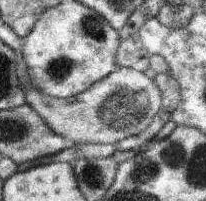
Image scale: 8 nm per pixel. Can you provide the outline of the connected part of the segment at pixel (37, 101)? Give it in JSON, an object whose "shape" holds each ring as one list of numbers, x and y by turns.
{"shape":[[24,67,20,69,18,78,26,95,26,103,43,118,55,135,63,136,63,139,68,139,74,144,115,145,128,136,139,135,139,132,146,130,162,104,162,97,155,82,133,68,118,67,93,83,89,89,67,99,44,94,33,85]]}

